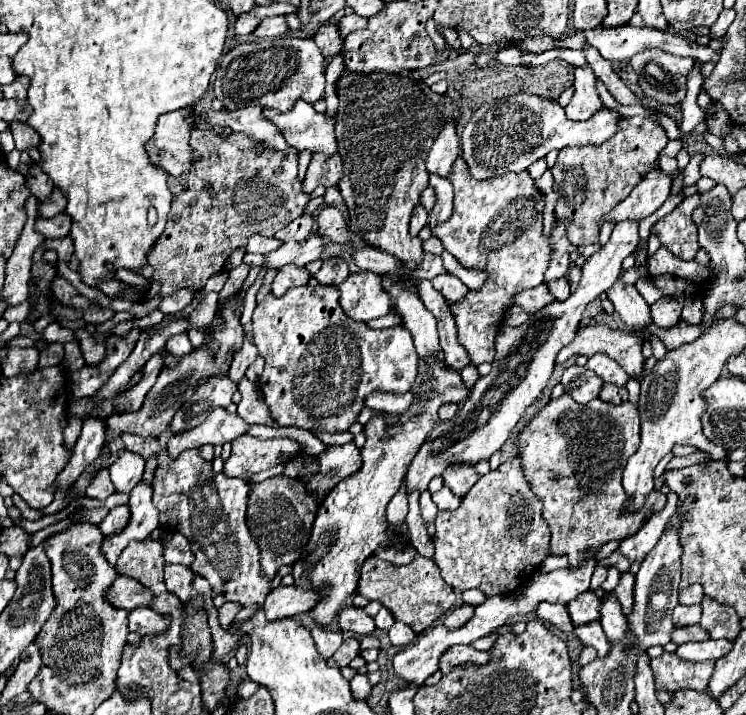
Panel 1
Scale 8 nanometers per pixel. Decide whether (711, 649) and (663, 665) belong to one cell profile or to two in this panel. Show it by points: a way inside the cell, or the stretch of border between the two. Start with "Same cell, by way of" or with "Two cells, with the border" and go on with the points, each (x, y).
Two cells, with the border (675, 653), (676, 656), (678, 656), (678, 658), (690, 662), (705, 662), (706, 660), (716, 661)

